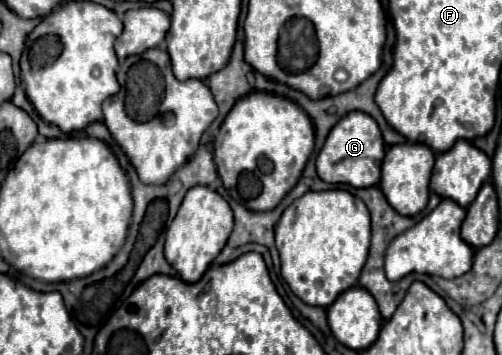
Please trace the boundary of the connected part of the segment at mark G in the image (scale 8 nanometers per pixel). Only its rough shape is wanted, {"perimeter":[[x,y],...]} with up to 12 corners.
{"perimeter":[[365,112],[329,132],[317,174],[329,184],[377,186],[385,142]]}

